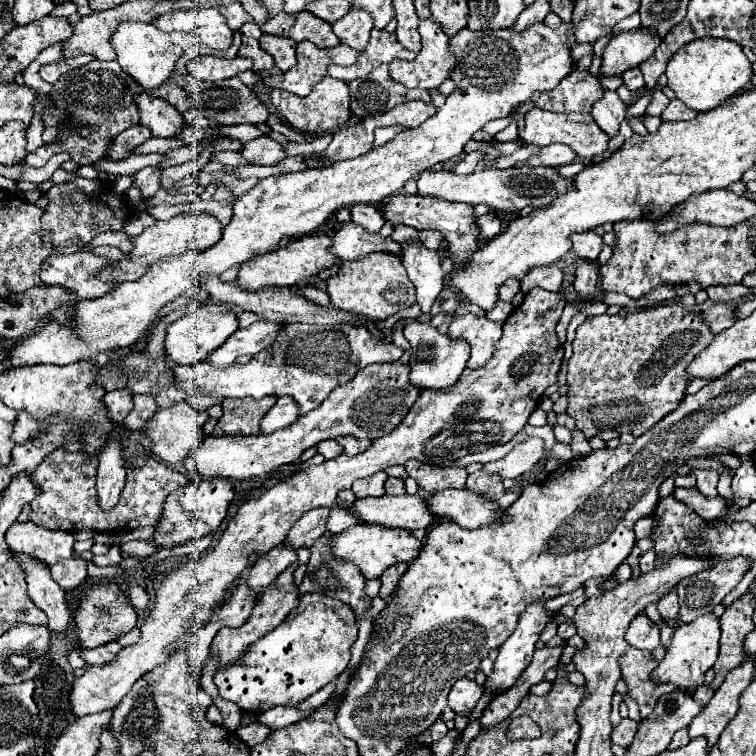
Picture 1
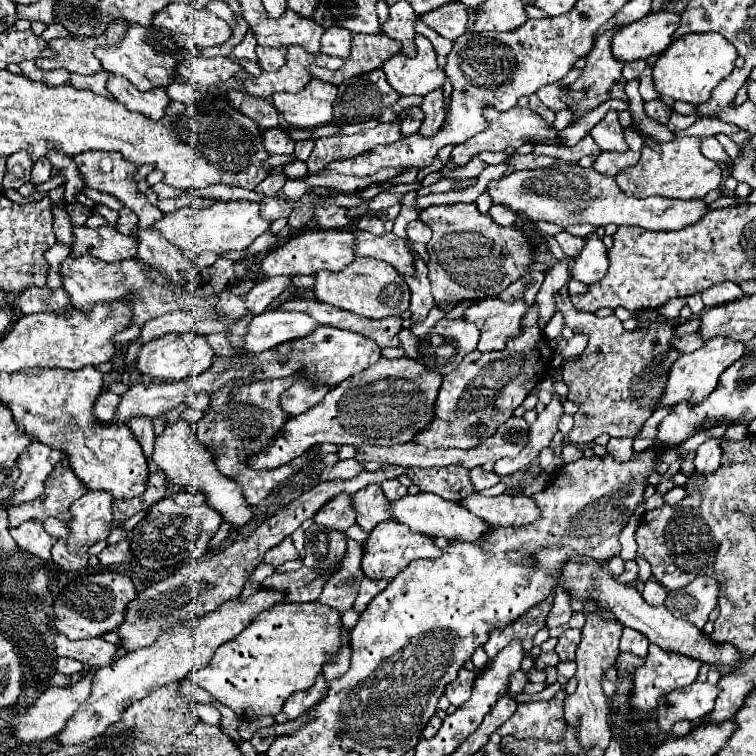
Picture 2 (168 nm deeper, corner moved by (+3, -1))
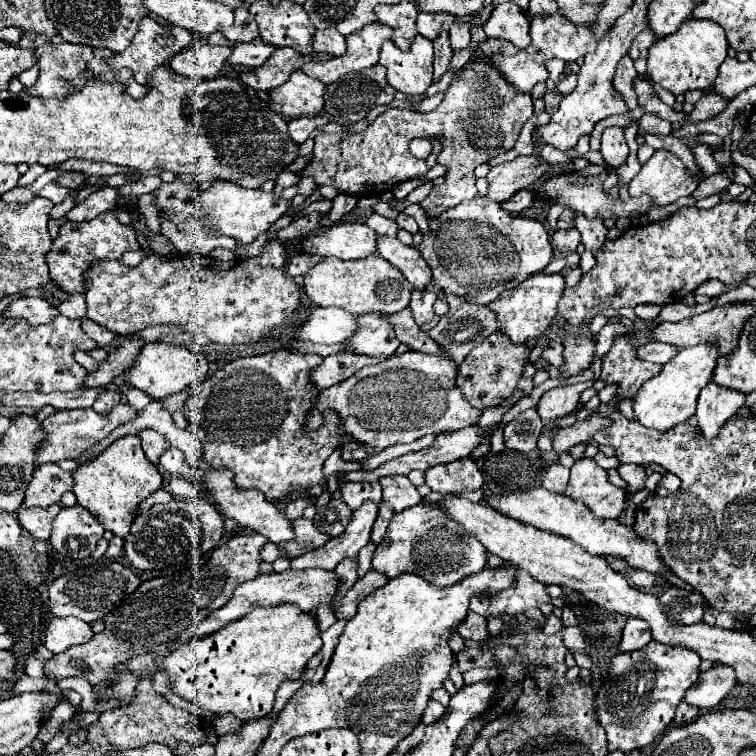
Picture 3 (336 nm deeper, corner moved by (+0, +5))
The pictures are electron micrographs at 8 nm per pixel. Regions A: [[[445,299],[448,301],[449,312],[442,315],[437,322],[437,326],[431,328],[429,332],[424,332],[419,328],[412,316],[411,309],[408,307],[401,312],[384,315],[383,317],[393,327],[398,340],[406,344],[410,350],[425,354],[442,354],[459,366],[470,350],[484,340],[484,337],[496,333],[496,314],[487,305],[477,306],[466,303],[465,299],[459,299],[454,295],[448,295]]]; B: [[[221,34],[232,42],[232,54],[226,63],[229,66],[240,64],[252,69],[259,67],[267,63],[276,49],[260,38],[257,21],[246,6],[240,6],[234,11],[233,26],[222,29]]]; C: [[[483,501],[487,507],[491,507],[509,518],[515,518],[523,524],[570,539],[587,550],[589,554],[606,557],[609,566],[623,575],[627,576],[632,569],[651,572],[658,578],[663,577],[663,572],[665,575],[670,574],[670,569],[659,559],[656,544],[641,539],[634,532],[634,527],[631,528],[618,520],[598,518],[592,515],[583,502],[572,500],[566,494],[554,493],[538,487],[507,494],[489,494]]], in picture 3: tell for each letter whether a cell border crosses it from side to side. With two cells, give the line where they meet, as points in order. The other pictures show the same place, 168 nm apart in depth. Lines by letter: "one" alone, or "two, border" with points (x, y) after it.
A: two, border (425, 333), (437, 344), (441, 353)
B: two, border (259, 37), (245, 42), (232, 45)
C: two, border (606, 557), (609, 554), (618, 554), (628, 563), (631, 569)

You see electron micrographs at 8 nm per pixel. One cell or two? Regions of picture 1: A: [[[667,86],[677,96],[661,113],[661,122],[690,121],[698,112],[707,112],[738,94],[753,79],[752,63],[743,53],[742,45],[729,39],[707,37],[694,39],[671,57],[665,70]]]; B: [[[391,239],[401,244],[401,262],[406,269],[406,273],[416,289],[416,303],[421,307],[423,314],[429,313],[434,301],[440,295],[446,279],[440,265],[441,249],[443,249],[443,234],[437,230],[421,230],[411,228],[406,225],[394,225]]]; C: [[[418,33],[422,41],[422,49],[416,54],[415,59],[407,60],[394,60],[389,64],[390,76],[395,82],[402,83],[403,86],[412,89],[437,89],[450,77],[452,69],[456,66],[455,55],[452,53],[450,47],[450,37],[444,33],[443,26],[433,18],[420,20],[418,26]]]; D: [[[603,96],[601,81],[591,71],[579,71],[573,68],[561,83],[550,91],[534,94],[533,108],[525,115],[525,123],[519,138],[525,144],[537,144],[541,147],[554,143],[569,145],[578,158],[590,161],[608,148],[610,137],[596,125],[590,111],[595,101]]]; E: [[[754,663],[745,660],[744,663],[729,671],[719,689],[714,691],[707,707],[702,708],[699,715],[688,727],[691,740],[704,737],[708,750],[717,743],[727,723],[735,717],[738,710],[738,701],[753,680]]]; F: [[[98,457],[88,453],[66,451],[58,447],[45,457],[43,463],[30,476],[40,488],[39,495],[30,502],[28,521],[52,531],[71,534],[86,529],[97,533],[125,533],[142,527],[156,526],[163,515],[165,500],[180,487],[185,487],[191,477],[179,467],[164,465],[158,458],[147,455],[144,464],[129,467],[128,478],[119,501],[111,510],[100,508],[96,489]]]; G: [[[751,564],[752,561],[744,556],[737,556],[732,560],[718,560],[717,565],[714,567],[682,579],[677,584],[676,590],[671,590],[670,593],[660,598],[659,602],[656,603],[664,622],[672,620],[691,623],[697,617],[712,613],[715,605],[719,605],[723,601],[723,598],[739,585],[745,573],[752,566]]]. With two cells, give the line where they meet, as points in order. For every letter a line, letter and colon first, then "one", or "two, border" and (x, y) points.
A: two, border (675, 98), (679, 98), (688, 106), (698, 111)
B: two, border (419, 232), (418, 238), (428, 248), (440, 251)
C: one
D: two, border (533, 106), (555, 112), (589, 113)
E: one
F: one
G: two, border (676, 590), (679, 606), (680, 621)

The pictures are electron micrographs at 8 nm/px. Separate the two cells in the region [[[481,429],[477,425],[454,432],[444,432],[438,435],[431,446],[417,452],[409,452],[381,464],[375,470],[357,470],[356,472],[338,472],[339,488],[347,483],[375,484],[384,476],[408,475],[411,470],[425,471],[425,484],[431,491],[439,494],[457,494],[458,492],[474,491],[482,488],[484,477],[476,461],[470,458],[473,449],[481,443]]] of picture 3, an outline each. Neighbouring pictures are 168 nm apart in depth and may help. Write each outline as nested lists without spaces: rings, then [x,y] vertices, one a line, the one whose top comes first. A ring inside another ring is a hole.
[[[477,425],[463,428],[454,432],[444,432],[438,435],[438,438],[433,441],[431,446],[419,450],[417,452],[409,452],[404,456],[396,457],[395,459],[389,460],[384,464],[381,464],[375,470],[357,470],[356,472],[338,472],[339,473],[339,488],[342,488],[347,483],[359,483],[359,484],[375,484],[378,483],[379,479],[384,476],[395,476],[395,475],[408,475],[411,470],[422,470],[426,471],[431,467],[435,467],[441,464],[447,464],[455,462],[455,460],[470,457],[473,449],[481,443],[481,429]]]
[[[470,457],[437,465],[425,471],[425,484],[439,494],[457,494],[482,488],[484,477]]]

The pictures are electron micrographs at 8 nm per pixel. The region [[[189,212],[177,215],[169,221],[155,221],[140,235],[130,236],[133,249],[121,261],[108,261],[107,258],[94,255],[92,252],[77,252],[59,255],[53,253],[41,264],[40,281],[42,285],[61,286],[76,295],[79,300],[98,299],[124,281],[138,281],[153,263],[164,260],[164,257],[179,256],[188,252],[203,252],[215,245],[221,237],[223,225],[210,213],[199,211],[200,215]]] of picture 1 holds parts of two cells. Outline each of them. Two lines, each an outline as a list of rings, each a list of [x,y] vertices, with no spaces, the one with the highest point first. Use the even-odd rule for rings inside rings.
[[[199,211],[200,215],[191,215],[192,213],[195,212],[177,215],[169,221],[156,220],[154,225],[147,227],[140,235],[130,236],[129,241],[133,249],[121,261],[107,260],[103,268],[98,271],[100,280],[110,284],[138,281],[153,263],[164,260],[164,257],[203,252],[215,245],[222,237],[223,225],[208,212]]]
[[[77,252],[59,255],[53,253],[41,264],[42,285],[61,286],[76,295],[79,300],[98,299],[116,287],[116,284],[101,281],[99,269],[107,263],[107,258],[92,252]]]

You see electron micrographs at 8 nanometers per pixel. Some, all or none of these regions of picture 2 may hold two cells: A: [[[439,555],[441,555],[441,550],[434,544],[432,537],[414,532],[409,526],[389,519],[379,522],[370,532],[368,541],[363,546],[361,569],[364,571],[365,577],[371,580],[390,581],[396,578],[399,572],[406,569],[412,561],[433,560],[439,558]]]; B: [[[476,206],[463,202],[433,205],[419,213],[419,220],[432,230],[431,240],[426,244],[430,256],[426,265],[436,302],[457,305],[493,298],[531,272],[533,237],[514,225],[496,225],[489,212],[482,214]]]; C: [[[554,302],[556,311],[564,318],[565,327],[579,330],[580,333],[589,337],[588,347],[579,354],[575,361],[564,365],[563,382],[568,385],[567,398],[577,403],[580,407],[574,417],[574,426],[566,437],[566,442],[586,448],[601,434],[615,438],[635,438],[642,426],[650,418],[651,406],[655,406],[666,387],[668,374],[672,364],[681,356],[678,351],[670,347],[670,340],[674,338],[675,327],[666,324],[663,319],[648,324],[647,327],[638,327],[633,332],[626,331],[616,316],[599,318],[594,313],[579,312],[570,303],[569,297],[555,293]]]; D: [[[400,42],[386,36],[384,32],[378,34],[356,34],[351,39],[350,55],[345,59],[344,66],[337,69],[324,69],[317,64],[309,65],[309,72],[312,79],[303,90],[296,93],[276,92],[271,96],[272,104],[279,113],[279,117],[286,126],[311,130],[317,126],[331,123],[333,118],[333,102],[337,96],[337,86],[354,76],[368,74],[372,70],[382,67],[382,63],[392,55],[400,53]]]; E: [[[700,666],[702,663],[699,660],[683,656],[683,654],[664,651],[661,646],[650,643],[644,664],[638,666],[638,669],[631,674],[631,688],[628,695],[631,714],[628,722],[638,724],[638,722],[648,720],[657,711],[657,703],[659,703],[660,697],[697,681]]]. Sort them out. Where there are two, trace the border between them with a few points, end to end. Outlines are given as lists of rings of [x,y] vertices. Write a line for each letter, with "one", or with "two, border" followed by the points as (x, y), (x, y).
A: one
B: one
C: one
D: two, border (312, 79), (316, 78), (327, 81), (336, 87)
E: one

